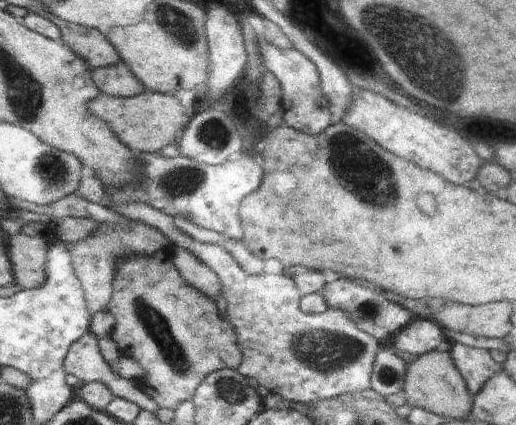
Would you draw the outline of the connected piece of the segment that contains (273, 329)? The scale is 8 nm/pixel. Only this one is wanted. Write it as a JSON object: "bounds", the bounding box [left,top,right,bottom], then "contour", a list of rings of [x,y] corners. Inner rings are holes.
{"bounds":[100,194,381,404],"contour":[[[106,194],[100,204],[129,220],[137,220],[138,224],[157,228],[166,236],[172,236],[178,244],[194,248],[196,254],[202,254],[204,260],[210,262],[208,266],[212,266],[220,278],[221,292],[226,299],[226,318],[233,324],[237,345],[241,346],[241,363],[236,370],[256,385],[264,386],[268,392],[287,401],[304,404],[326,401],[346,393],[359,394],[370,388],[375,356],[381,344],[372,335],[358,329],[340,309],[305,313],[299,307],[302,296],[294,278],[286,274],[245,273],[224,247],[186,240],[176,232],[174,218],[155,208],[142,203],[116,207]]]}

